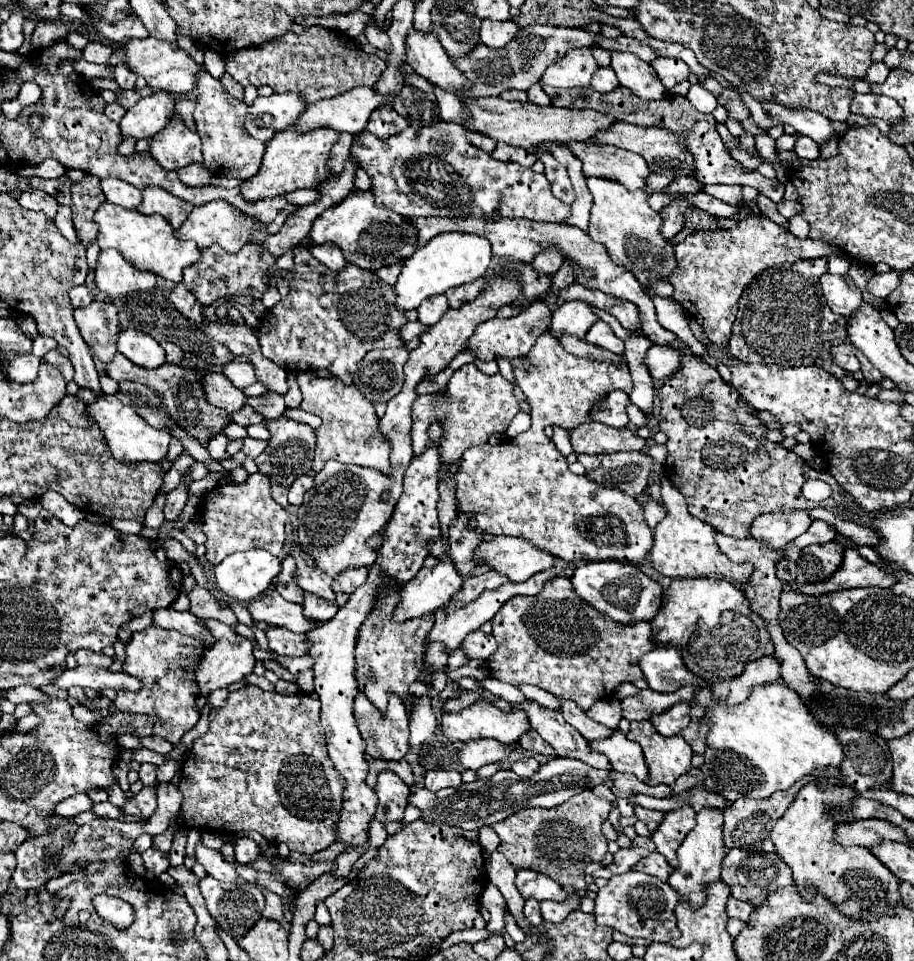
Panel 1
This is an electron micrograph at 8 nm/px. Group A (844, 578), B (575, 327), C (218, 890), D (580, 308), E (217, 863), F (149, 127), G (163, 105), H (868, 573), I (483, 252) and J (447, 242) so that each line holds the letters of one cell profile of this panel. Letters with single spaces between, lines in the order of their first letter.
A H
B D
C
E
F G
I J

